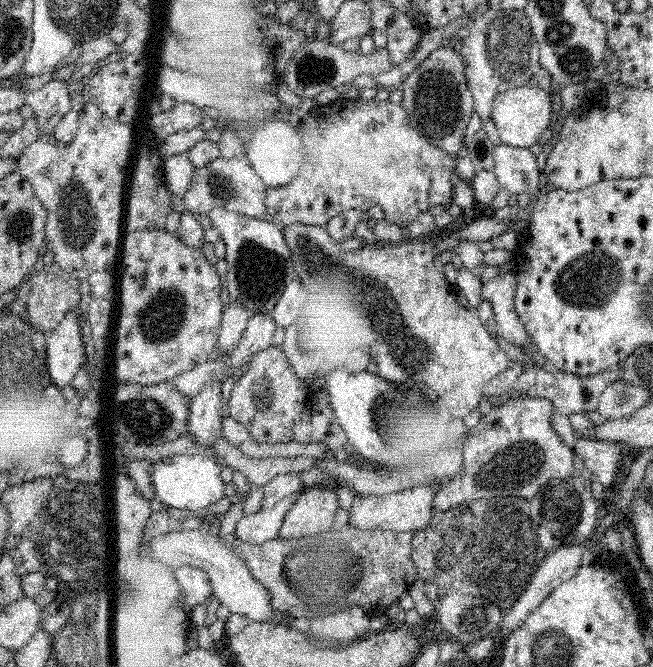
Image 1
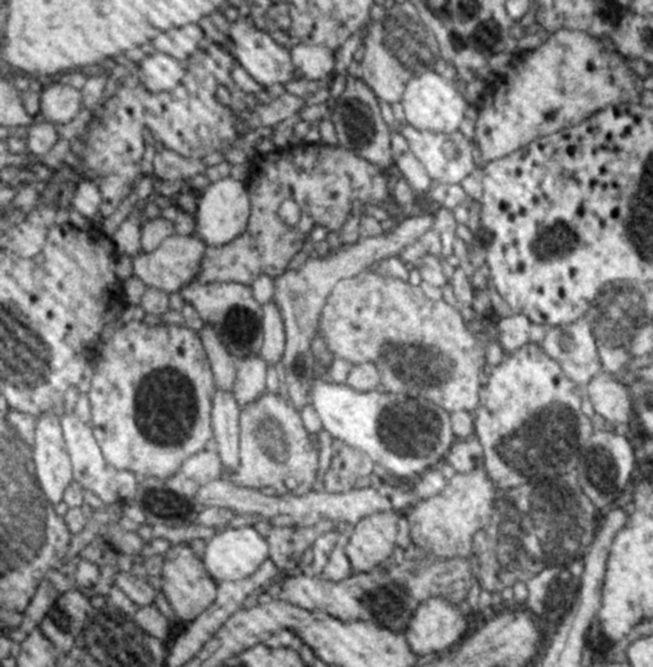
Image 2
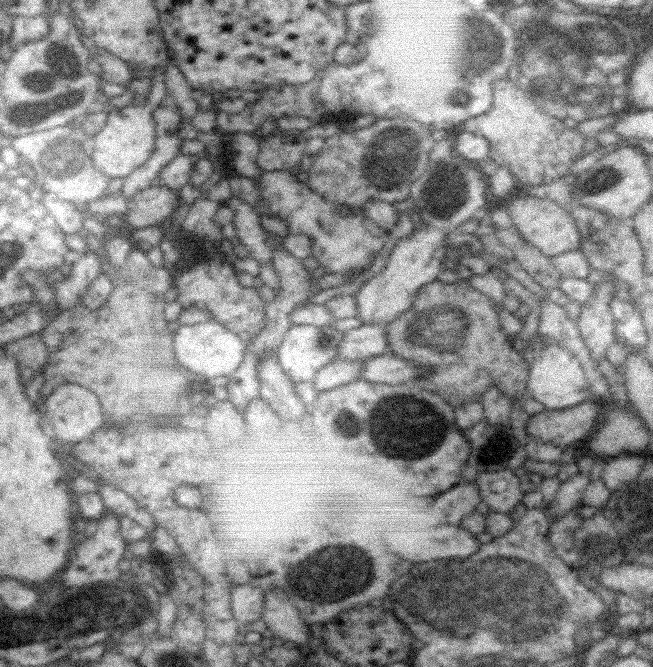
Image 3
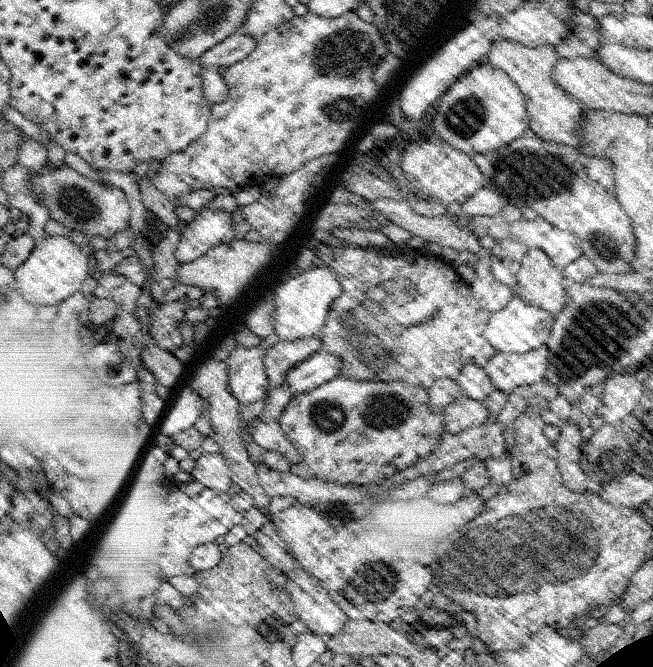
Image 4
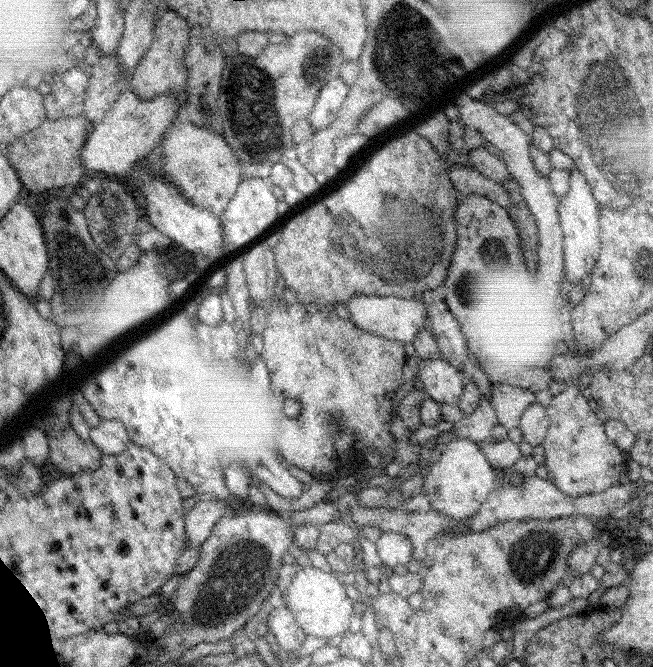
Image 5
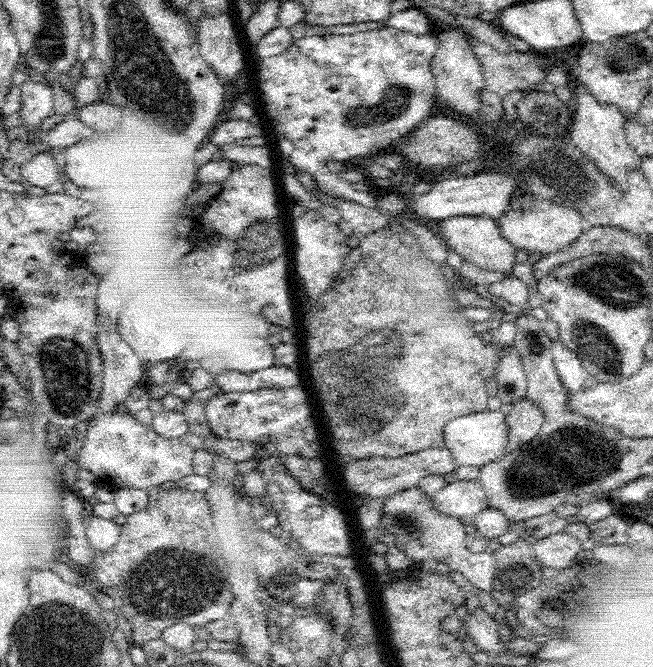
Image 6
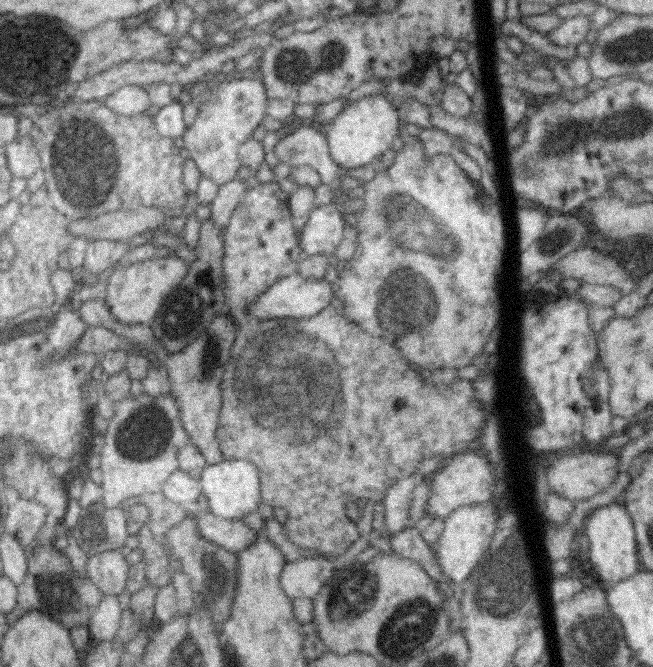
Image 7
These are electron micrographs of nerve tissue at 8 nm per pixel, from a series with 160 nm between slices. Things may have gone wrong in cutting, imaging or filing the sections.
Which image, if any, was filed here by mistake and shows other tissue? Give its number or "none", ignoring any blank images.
none

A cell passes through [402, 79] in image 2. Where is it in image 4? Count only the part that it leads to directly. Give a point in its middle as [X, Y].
[6, 303]

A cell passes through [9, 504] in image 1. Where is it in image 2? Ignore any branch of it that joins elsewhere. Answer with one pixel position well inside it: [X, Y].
[62, 624]

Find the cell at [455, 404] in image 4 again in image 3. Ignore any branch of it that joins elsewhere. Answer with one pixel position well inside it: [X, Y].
[491, 446]

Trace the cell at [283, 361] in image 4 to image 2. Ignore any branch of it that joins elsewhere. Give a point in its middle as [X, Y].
[251, 382]

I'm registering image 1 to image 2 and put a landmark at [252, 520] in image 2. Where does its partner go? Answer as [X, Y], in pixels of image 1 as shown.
[211, 449]

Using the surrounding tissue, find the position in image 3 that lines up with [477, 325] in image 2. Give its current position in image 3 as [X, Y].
[352, 110]

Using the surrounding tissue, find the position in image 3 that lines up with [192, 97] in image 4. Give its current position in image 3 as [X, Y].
[311, 37]

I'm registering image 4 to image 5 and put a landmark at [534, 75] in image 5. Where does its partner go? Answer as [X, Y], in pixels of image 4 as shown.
[551, 478]

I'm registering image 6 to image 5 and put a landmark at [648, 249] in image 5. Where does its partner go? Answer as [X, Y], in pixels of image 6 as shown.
[301, 597]

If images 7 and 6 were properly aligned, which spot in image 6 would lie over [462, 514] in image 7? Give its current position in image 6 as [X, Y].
[499, 229]

